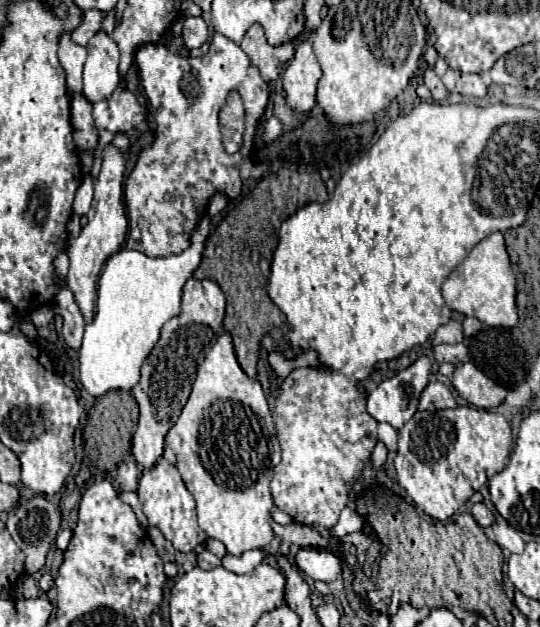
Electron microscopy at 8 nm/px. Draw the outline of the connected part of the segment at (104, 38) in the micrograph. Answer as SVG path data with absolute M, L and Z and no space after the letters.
M98 32L86 48L88 60L84 64L84 94L86 98L90 98L90 102L100 102L110 98L120 82L120 52L116 42L104 32Z

